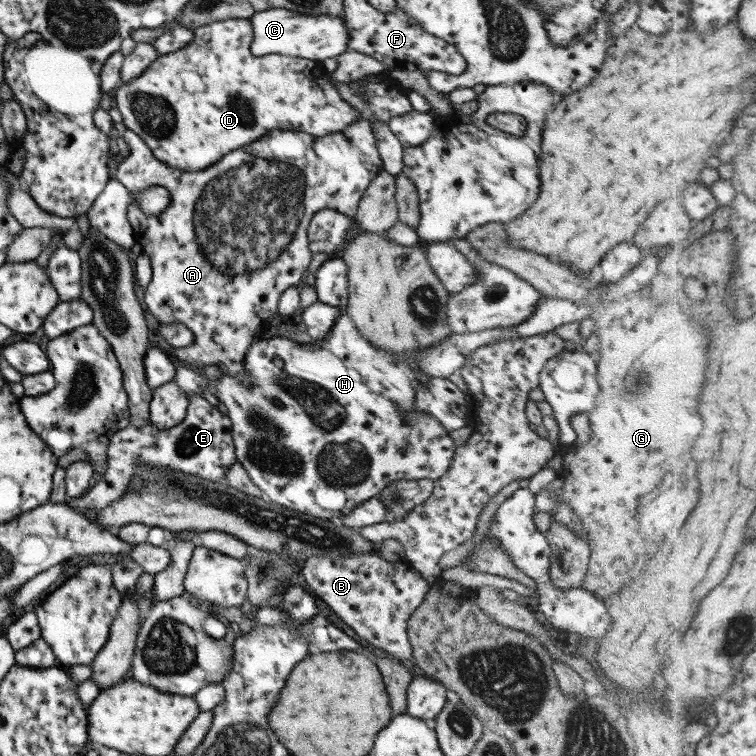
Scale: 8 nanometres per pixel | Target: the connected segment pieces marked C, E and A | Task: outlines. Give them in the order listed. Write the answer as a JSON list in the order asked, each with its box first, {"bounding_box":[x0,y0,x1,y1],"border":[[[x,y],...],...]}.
[{"bounding_box":[248,9,350,62],"border":[[[267,9],[255,11],[248,19],[254,35],[250,44],[253,56],[275,53],[322,62],[347,51],[350,40],[340,15],[305,15],[289,9]]]},{"bounding_box":[67,394,236,516],"border":[[[191,394],[183,420],[169,428],[157,430],[151,422],[141,428],[128,425],[115,431],[107,443],[107,467],[105,473],[93,479],[89,489],[83,496],[68,498],[67,505],[81,516],[87,512],[96,512],[107,507],[107,503],[125,495],[131,477],[139,477],[133,470],[135,461],[143,461],[149,465],[161,465],[189,475],[197,475],[200,480],[223,480],[229,465],[236,461],[229,417],[211,406],[199,394]]]},{"bounding_box":[114,73,412,386],"border":[[[389,73],[387,75],[373,75],[371,79],[365,81],[365,95],[359,95],[351,85],[346,85],[345,83],[340,83],[330,79],[333,88],[337,90],[337,94],[345,101],[347,104],[355,107],[359,111],[359,120],[353,122],[351,126],[343,129],[341,132],[329,133],[323,136],[313,136],[307,133],[302,133],[299,131],[287,130],[287,129],[273,129],[265,133],[262,137],[259,137],[253,142],[249,142],[243,146],[243,148],[237,148],[227,152],[221,162],[215,162],[208,167],[203,168],[203,170],[197,171],[185,171],[175,169],[155,159],[147,145],[143,143],[143,139],[139,138],[138,134],[135,134],[129,129],[125,129],[122,133],[121,138],[123,142],[127,145],[128,155],[125,158],[118,158],[117,168],[115,172],[114,179],[119,181],[127,190],[131,193],[137,193],[149,185],[161,185],[169,191],[169,204],[165,210],[161,210],[157,216],[145,216],[139,206],[134,203],[130,203],[125,208],[125,221],[129,224],[130,237],[133,238],[134,243],[139,243],[141,245],[141,253],[147,254],[150,257],[151,264],[151,277],[149,283],[145,285],[145,308],[149,310],[149,313],[153,318],[160,324],[183,324],[185,328],[189,329],[193,333],[193,342],[185,348],[175,348],[172,347],[167,355],[172,358],[176,358],[181,364],[181,366],[186,366],[190,369],[201,370],[203,366],[207,364],[214,364],[219,367],[222,374],[228,374],[228,376],[234,376],[238,380],[242,380],[246,386],[250,385],[250,379],[244,376],[244,371],[242,370],[241,361],[243,361],[243,355],[247,351],[247,347],[260,337],[256,337],[259,333],[259,329],[263,329],[269,322],[267,320],[271,319],[276,315],[277,302],[279,296],[283,290],[289,287],[295,287],[301,276],[306,273],[307,267],[312,256],[311,252],[308,250],[308,244],[306,243],[305,230],[309,224],[309,219],[315,214],[315,212],[329,208],[331,210],[339,211],[341,214],[345,214],[349,217],[355,215],[355,209],[357,209],[357,201],[359,197],[363,195],[363,191],[369,186],[369,181],[375,177],[375,175],[383,170],[381,166],[381,159],[379,158],[377,152],[377,141],[375,140],[375,133],[373,133],[373,122],[379,120],[386,124],[388,120],[395,116],[399,116],[403,113],[407,113],[412,110],[409,100],[407,100],[405,92],[403,92],[402,87],[391,78]]]}]

